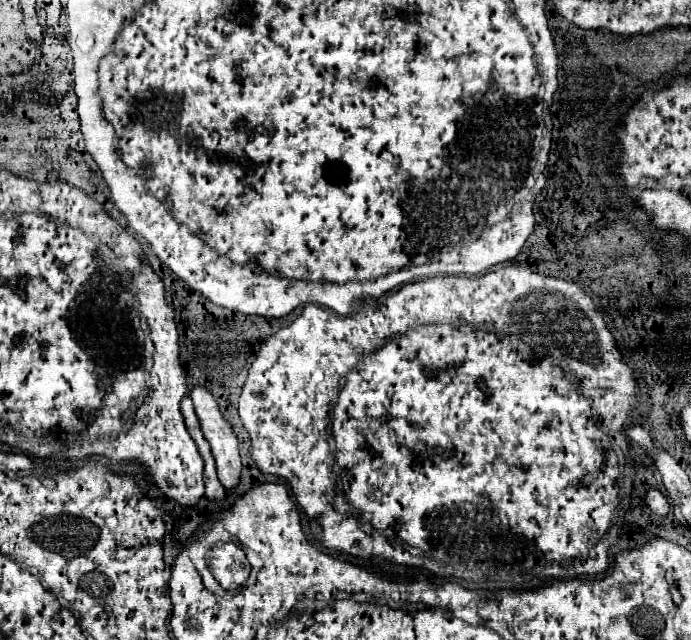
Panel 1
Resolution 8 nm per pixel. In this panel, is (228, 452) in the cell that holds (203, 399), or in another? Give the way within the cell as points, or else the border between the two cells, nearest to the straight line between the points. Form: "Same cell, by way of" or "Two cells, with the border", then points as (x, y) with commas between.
Same cell, by way of (214, 425)

